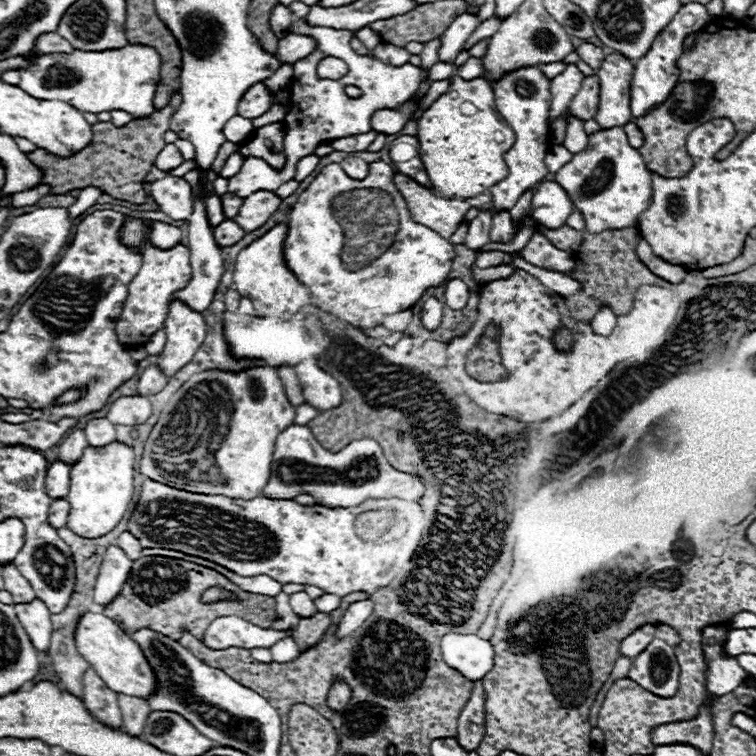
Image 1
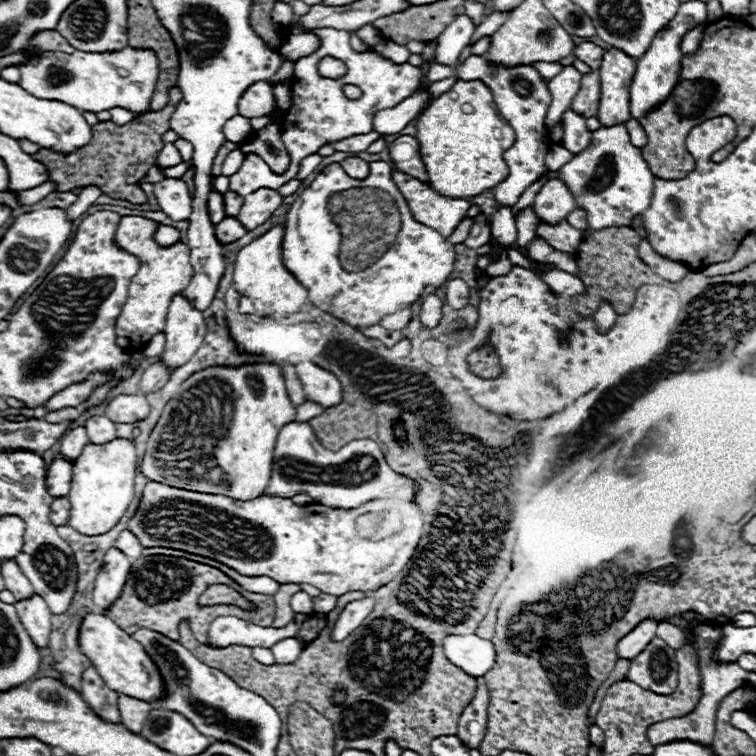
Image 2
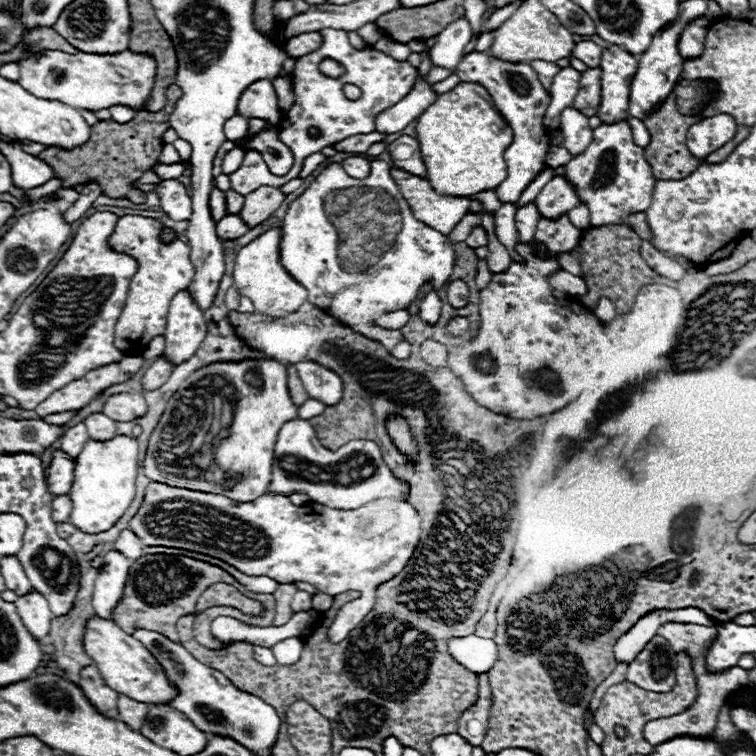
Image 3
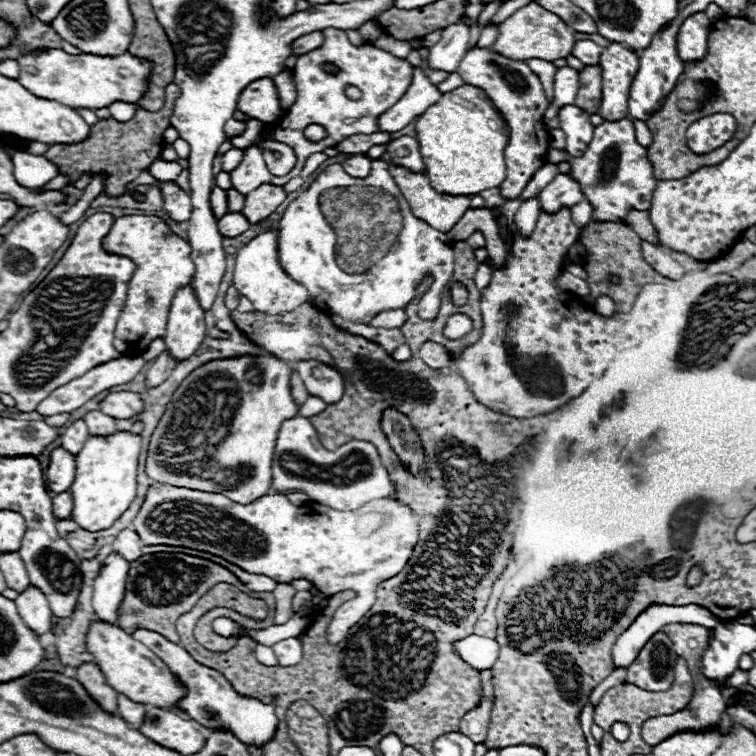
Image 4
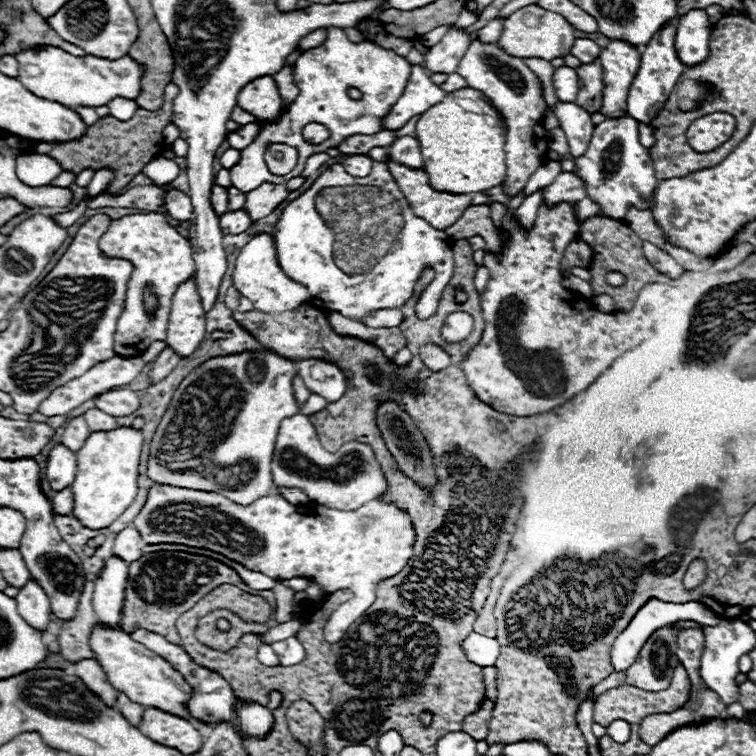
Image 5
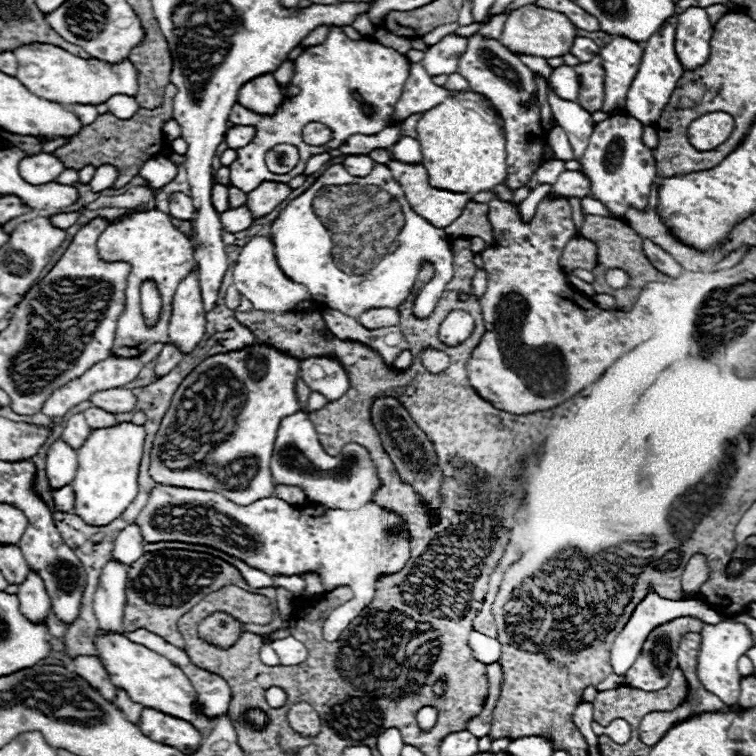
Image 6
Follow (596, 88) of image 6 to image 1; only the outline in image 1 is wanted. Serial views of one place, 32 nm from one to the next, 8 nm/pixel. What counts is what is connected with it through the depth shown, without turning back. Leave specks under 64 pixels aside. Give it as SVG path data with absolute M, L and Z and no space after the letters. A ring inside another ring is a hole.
M584 76L584 82L578 90L578 94L572 98L570 112L574 116L580 116L582 120L590 120L596 116L598 110L598 96L600 96L600 82L598 76Z

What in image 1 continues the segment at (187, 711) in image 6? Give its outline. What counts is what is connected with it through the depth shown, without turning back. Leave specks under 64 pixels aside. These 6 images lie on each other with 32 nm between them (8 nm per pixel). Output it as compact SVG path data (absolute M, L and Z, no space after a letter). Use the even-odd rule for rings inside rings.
M86 612L80 618L80 628L76 628L76 646L110 690L144 700L156 692L156 674L142 654L142 648L108 616L100 612Z

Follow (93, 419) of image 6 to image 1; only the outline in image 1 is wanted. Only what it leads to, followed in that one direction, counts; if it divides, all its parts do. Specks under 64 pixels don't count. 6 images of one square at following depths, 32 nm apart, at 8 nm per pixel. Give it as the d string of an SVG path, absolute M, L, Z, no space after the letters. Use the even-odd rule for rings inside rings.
M92 418L86 424L84 432L88 436L90 446L104 446L104 444L116 440L116 426L110 424L106 418Z

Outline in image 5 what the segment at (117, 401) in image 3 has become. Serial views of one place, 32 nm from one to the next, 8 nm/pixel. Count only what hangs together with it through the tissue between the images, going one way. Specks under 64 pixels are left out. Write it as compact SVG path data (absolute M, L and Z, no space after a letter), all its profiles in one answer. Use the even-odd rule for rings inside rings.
M108 390L94 398L96 408L112 414L112 416L126 416L138 410L138 396L132 390Z

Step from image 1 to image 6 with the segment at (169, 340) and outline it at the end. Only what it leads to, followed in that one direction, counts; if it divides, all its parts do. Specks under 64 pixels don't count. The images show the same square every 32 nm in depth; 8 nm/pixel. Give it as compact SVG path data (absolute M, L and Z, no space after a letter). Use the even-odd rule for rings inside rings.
M192 270L178 284L172 306L174 308L168 328L168 342L174 342L182 352L190 352L202 340L206 326L206 312L202 308L202 294L196 270Z

